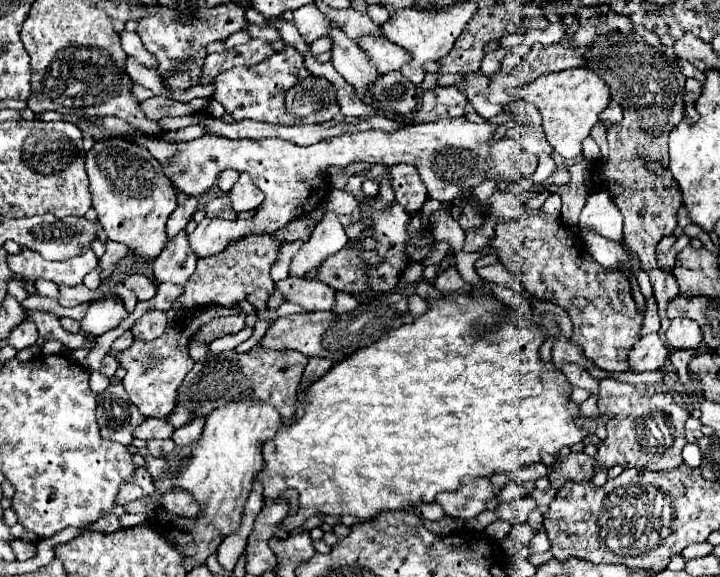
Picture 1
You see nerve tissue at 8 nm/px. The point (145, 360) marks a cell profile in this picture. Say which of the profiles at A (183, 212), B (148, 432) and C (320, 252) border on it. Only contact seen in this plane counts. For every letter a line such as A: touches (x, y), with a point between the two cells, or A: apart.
A: apart
B: touches (155, 417)
C: apart

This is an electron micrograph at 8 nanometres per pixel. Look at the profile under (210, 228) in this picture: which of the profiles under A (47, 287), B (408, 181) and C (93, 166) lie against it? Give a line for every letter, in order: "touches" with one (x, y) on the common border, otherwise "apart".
A: apart
B: touches (417, 171)
C: touches (148, 152)

